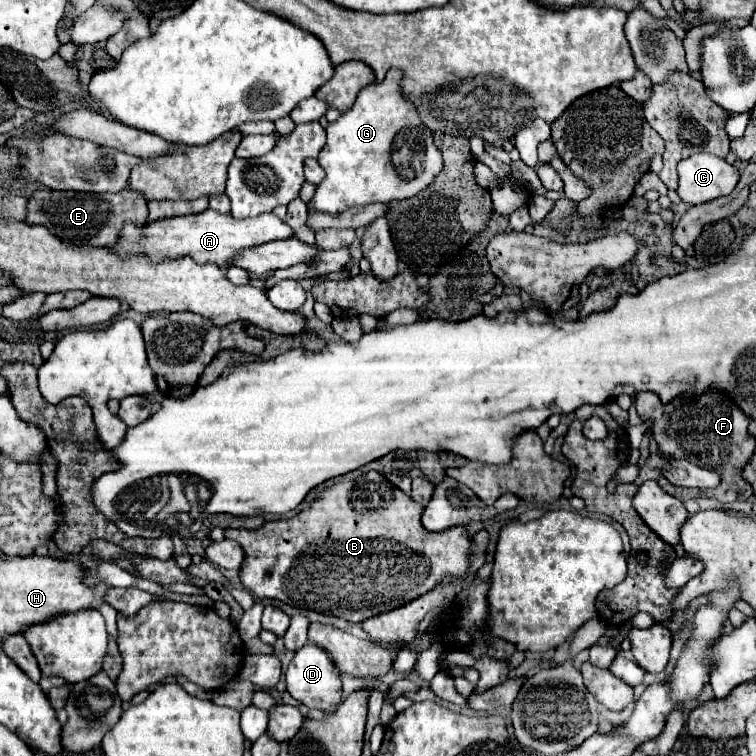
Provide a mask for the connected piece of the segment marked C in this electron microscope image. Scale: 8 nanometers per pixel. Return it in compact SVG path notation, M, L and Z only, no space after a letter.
M696 154L678 164L678 194L684 202L696 206L712 198L728 196L740 178L736 166L712 154Z

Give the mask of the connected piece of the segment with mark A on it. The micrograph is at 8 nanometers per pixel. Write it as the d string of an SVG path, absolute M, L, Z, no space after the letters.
M208 208L200 214L178 216L172 220L158 220L156 224L146 224L142 228L132 228L132 224L126 224L120 236L120 244L112 246L112 250L120 252L120 256L142 254L152 260L162 260L164 256L168 258L190 256L198 264L214 262L220 268L226 268L228 264L232 264L234 256L242 250L248 250L266 242L274 242L274 240L292 238L292 236L294 236L294 230L272 212L260 214L256 218L236 220L230 214L220 214Z

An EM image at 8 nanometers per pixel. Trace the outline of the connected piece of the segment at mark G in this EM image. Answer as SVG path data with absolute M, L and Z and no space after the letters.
M390 70L386 78L378 84L370 84L364 90L360 90L354 108L344 112L334 124L328 124L328 142L320 150L318 164L326 172L324 180L316 186L316 192L312 200L308 202L308 208L312 212L322 212L336 216L348 208L370 204L370 202L392 202L402 198L412 198L416 192L424 190L440 172L442 168L442 156L438 148L434 146L432 132L420 126L418 112L412 104L408 104L400 96L400 70Z

